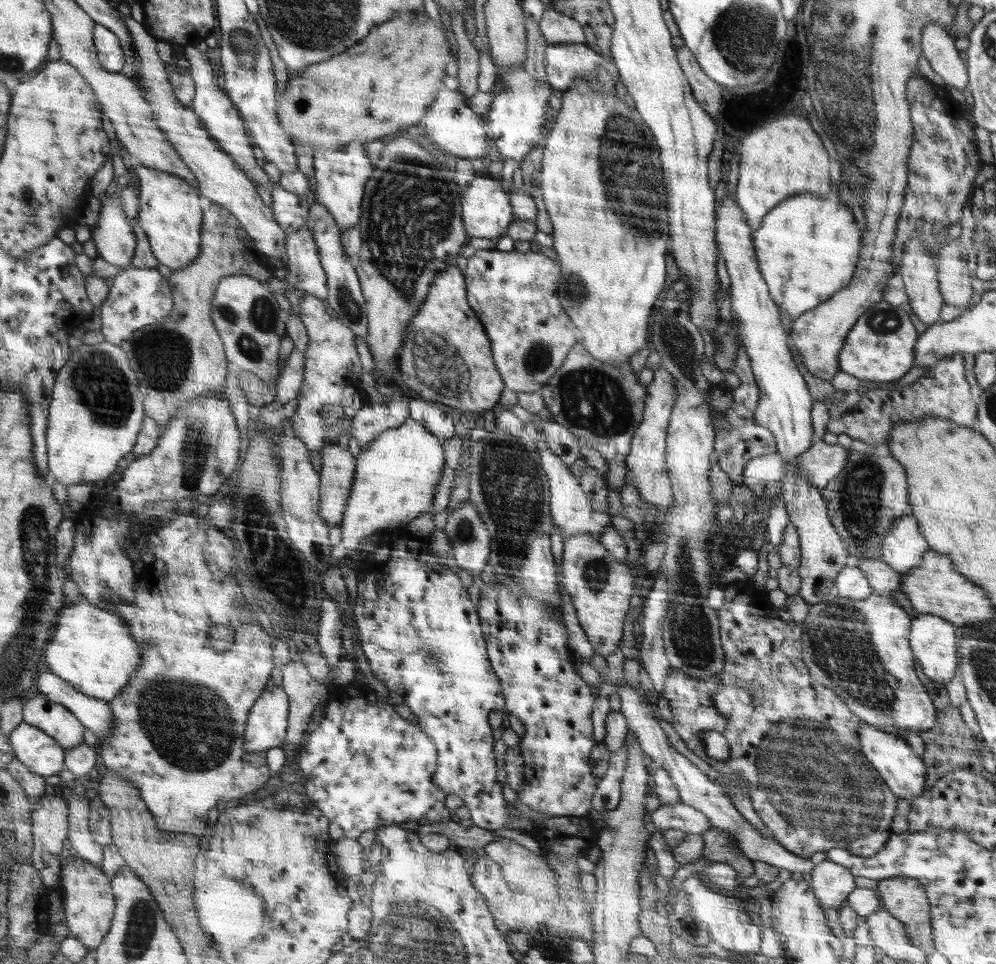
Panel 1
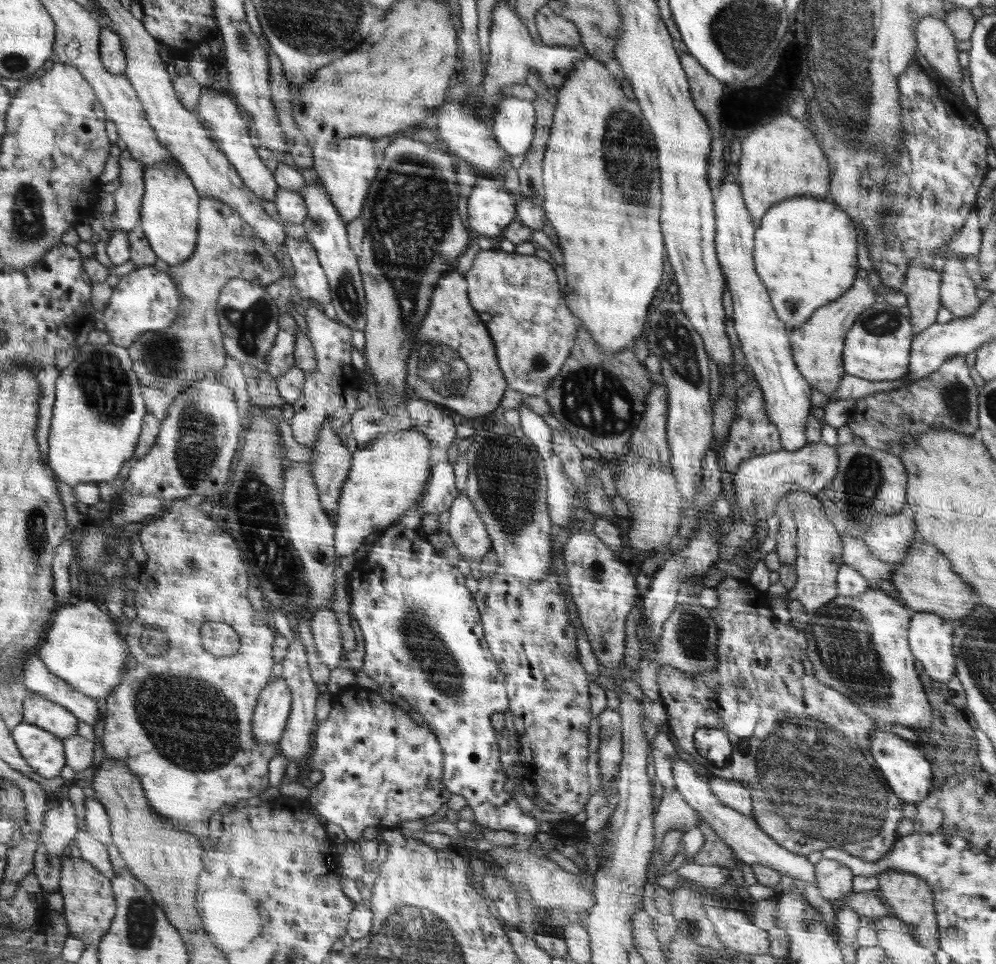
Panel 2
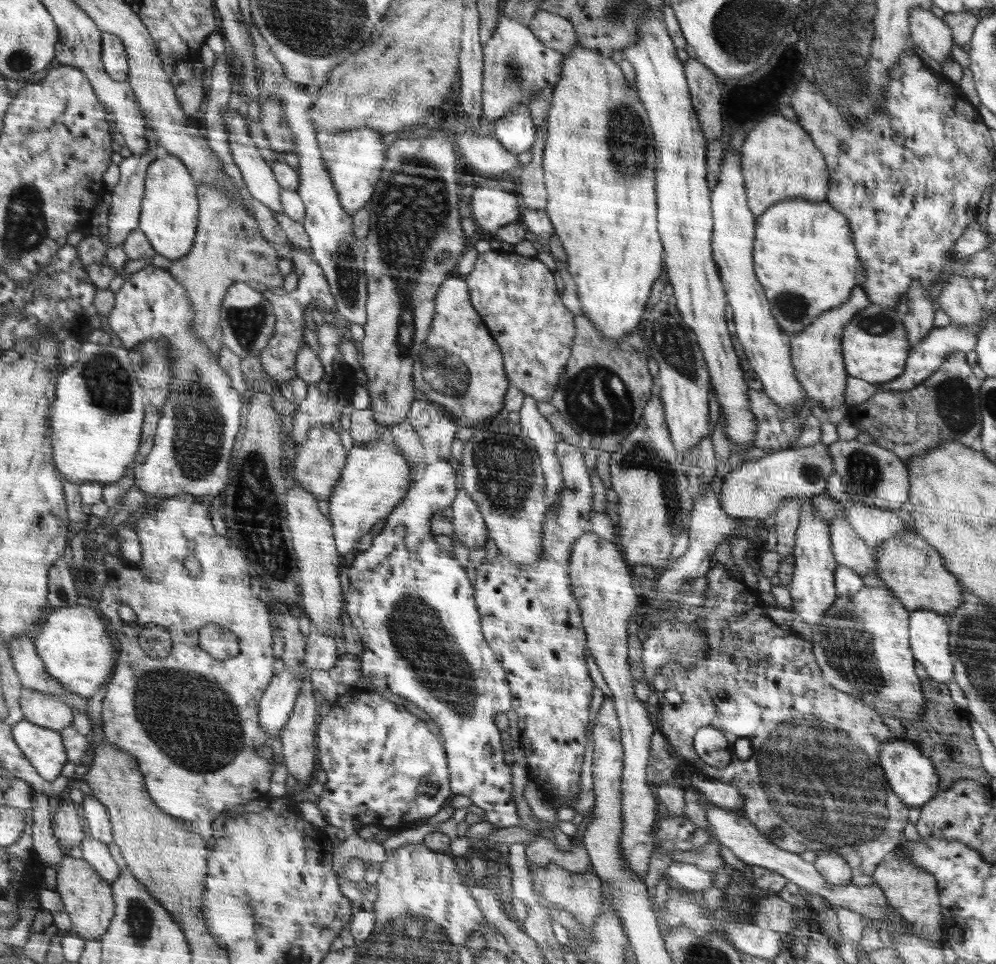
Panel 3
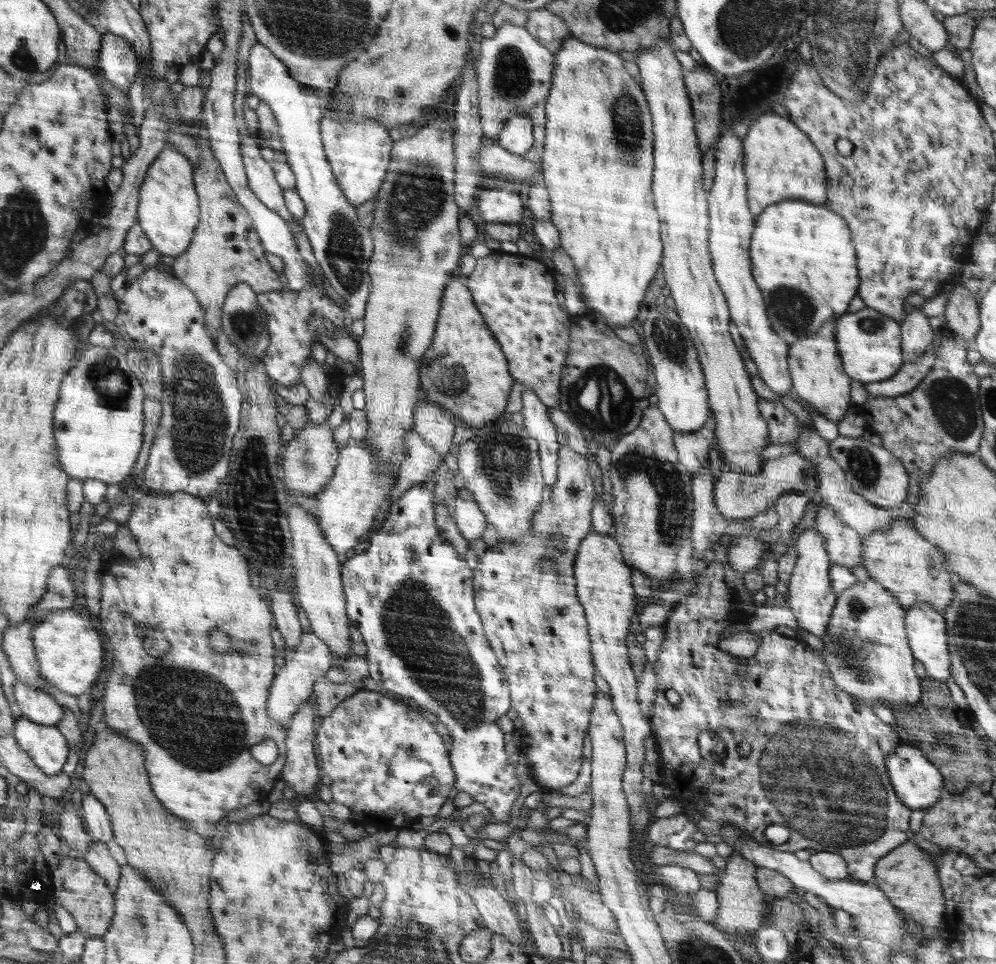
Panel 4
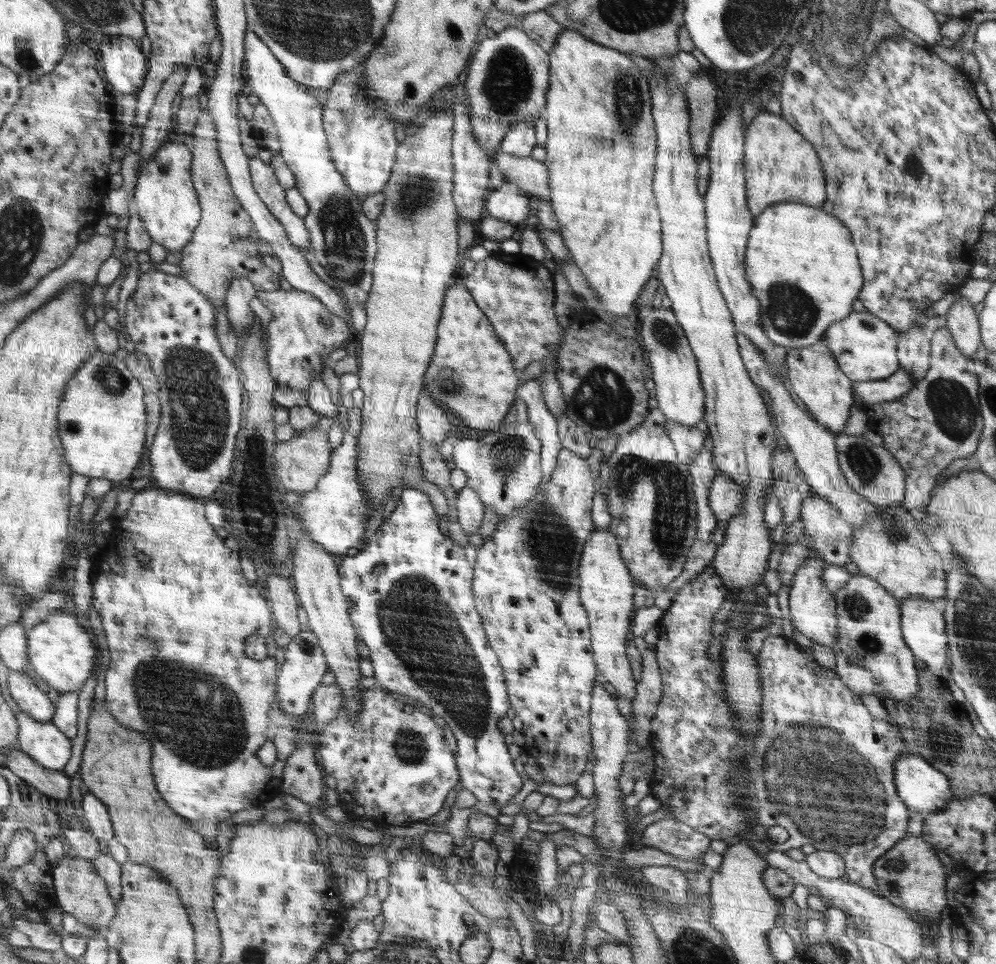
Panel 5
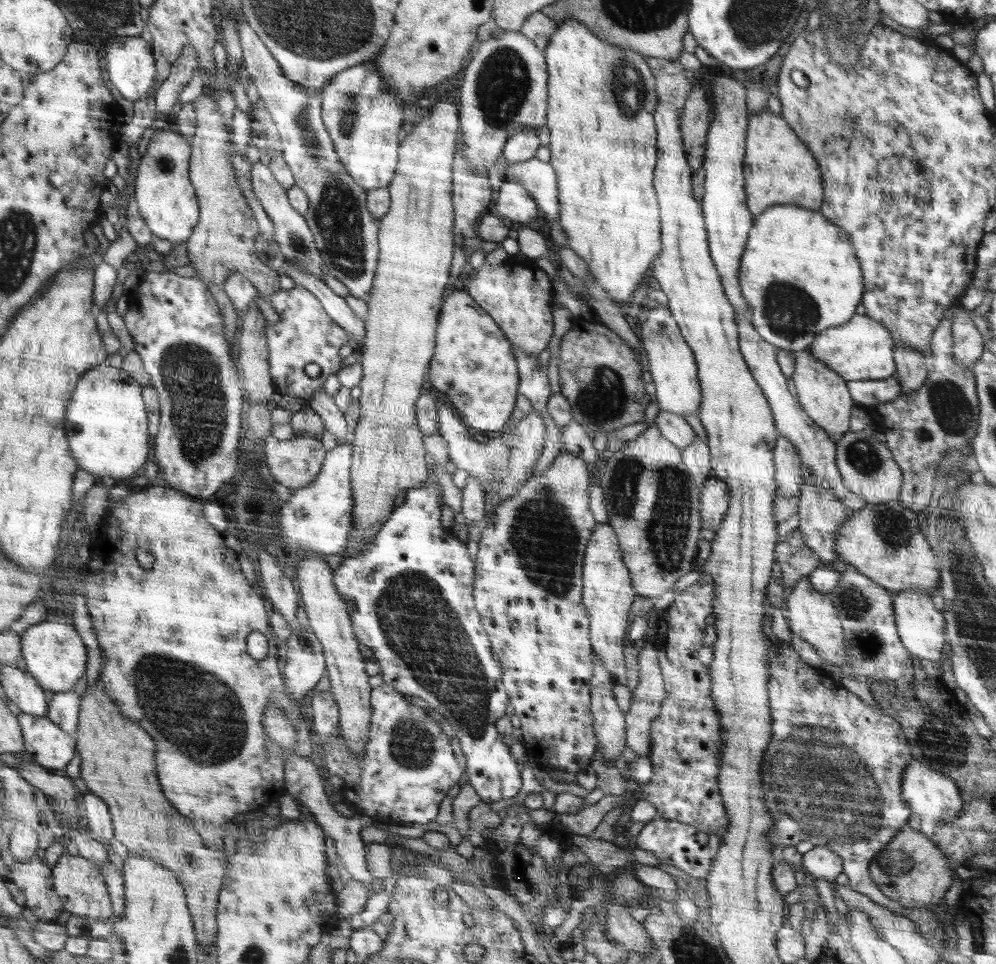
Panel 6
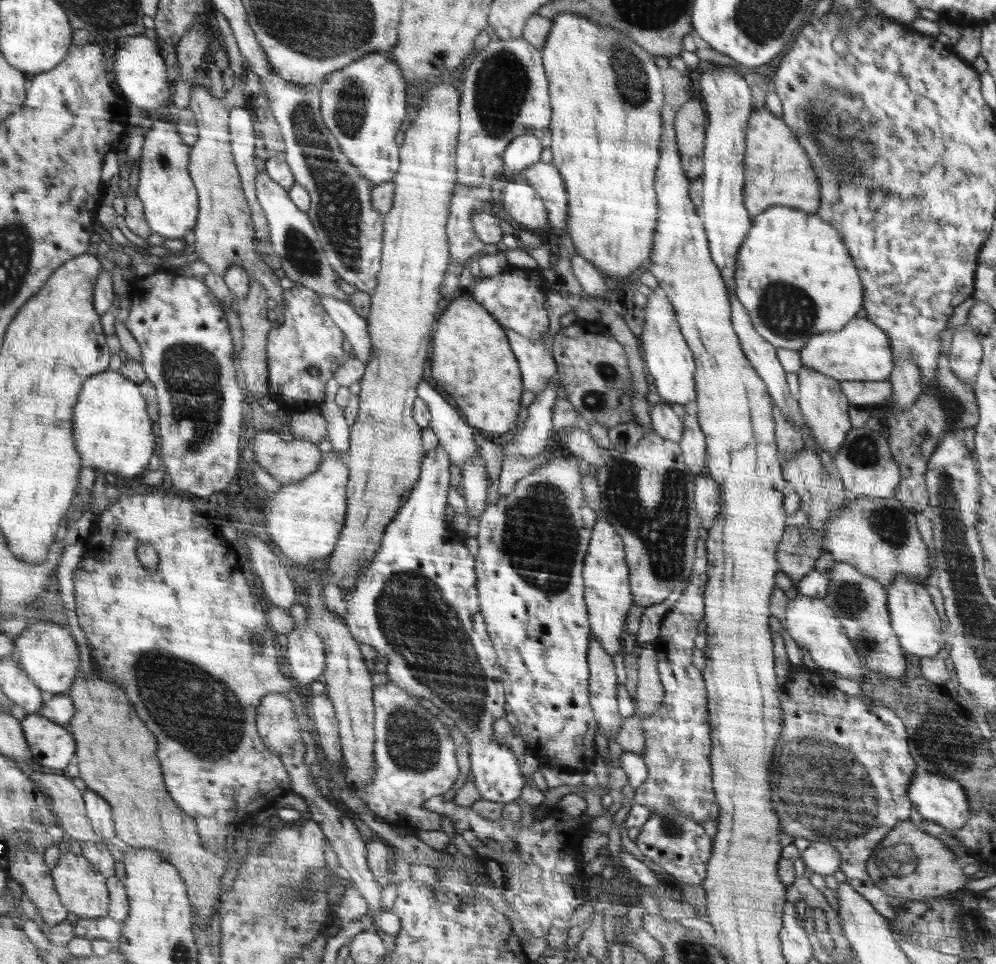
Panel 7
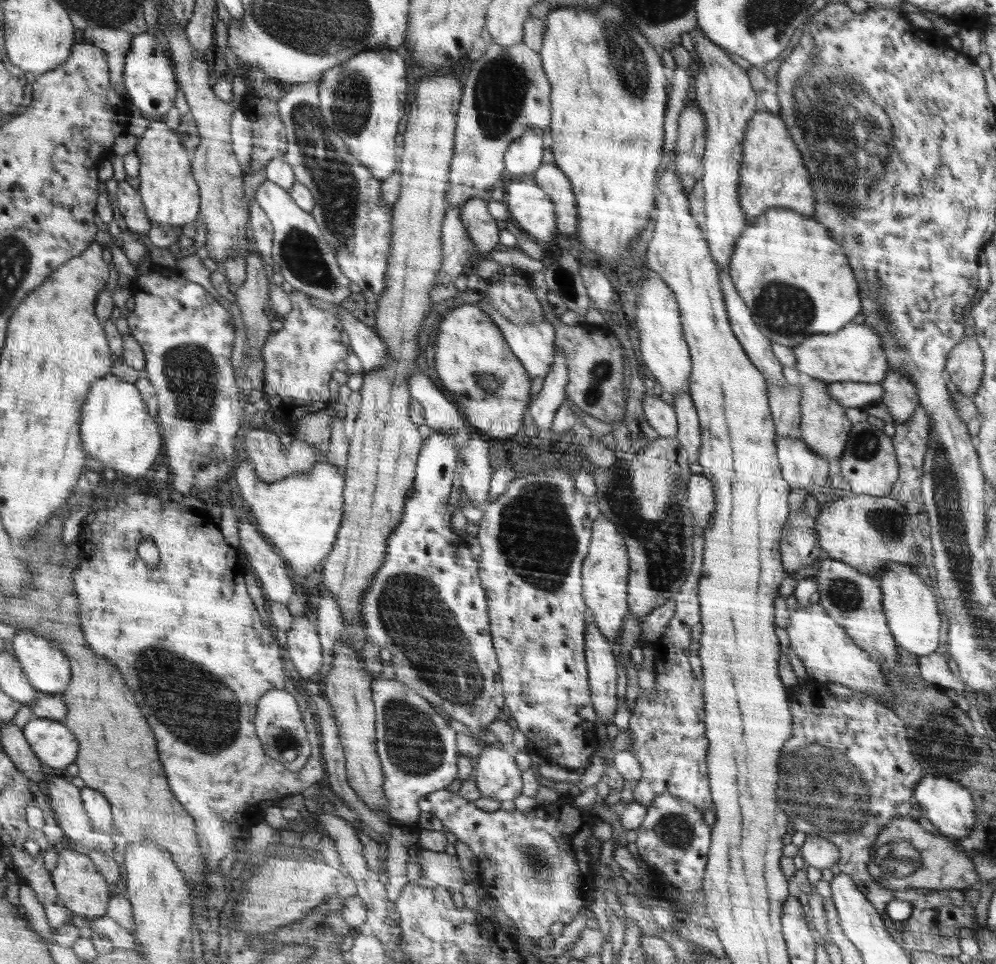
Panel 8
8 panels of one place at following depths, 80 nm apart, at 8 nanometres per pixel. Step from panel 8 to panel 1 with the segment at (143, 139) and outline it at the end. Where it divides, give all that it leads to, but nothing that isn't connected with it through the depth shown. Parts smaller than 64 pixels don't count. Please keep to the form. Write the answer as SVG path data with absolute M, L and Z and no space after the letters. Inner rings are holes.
M135 162L139 178L138 224L147 234L152 254L172 271L180 270L196 260L202 248L202 204L196 190L186 179L168 171L151 169Z

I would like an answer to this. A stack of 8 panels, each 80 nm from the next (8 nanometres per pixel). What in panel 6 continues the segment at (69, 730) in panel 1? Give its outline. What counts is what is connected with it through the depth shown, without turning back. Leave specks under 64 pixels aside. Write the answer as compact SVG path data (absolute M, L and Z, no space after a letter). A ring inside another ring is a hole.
M3 666L2 682L5 695L26 714L46 717L50 702L46 701L44 688L27 672L15 666Z

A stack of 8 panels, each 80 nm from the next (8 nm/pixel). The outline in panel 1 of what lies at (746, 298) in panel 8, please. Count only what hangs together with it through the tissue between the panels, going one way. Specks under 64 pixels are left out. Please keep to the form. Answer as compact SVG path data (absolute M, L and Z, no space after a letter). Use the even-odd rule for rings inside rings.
M831 194L826 198L796 195L784 200L784 206L776 205L776 210L763 218L764 226L755 232L759 270L771 287L771 297L792 322L846 288L854 276L861 249L860 228L850 208L844 208L840 201Z

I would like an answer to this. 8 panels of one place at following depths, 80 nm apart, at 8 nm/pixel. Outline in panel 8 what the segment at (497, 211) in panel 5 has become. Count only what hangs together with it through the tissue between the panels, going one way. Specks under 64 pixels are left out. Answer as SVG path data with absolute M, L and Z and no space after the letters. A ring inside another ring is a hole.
M516 180L506 189L505 213L517 222L522 231L540 242L553 242L557 234L554 205L536 181Z

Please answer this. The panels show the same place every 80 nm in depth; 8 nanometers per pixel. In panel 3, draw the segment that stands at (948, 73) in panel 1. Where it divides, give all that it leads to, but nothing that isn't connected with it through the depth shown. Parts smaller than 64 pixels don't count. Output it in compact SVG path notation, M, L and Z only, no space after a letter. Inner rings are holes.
M912 7L910 14L911 38L915 46L933 58L939 64L952 57L954 46L951 28L942 18L933 15L930 10Z

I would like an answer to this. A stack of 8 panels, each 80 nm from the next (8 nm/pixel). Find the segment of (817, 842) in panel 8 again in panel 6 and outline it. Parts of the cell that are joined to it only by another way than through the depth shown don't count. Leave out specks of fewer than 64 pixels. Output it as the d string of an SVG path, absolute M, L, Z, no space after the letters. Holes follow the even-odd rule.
M816 846L803 854L802 867L814 879L834 882L843 870L843 858L827 846Z

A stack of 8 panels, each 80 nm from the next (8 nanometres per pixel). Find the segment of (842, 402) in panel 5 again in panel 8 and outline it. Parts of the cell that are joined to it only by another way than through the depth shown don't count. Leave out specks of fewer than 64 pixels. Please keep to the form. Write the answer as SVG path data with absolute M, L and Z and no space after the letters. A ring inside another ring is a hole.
M813 378L806 386L801 387L800 416L801 416L801 440L807 444L816 455L822 456L831 462L838 463L843 458L844 450L847 447L847 438L850 436L854 424L847 418L847 408L839 402L835 396L831 396L826 381Z

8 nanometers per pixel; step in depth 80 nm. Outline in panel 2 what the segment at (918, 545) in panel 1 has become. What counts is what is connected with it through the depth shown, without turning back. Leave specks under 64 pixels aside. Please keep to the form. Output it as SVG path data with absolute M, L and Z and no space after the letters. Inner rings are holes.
M907 512L894 516L880 516L872 513L872 520L862 539L870 547L872 555L894 564L905 559L907 548L916 543L916 526Z

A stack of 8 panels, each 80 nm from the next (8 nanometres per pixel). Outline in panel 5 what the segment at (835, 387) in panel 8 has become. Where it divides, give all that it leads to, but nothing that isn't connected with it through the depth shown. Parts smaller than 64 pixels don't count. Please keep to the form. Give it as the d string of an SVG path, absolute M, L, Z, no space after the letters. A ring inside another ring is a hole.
M900 368L892 376L880 381L856 382L854 397L858 397L862 404L892 402L910 393L915 388L915 384L913 376L907 370Z

